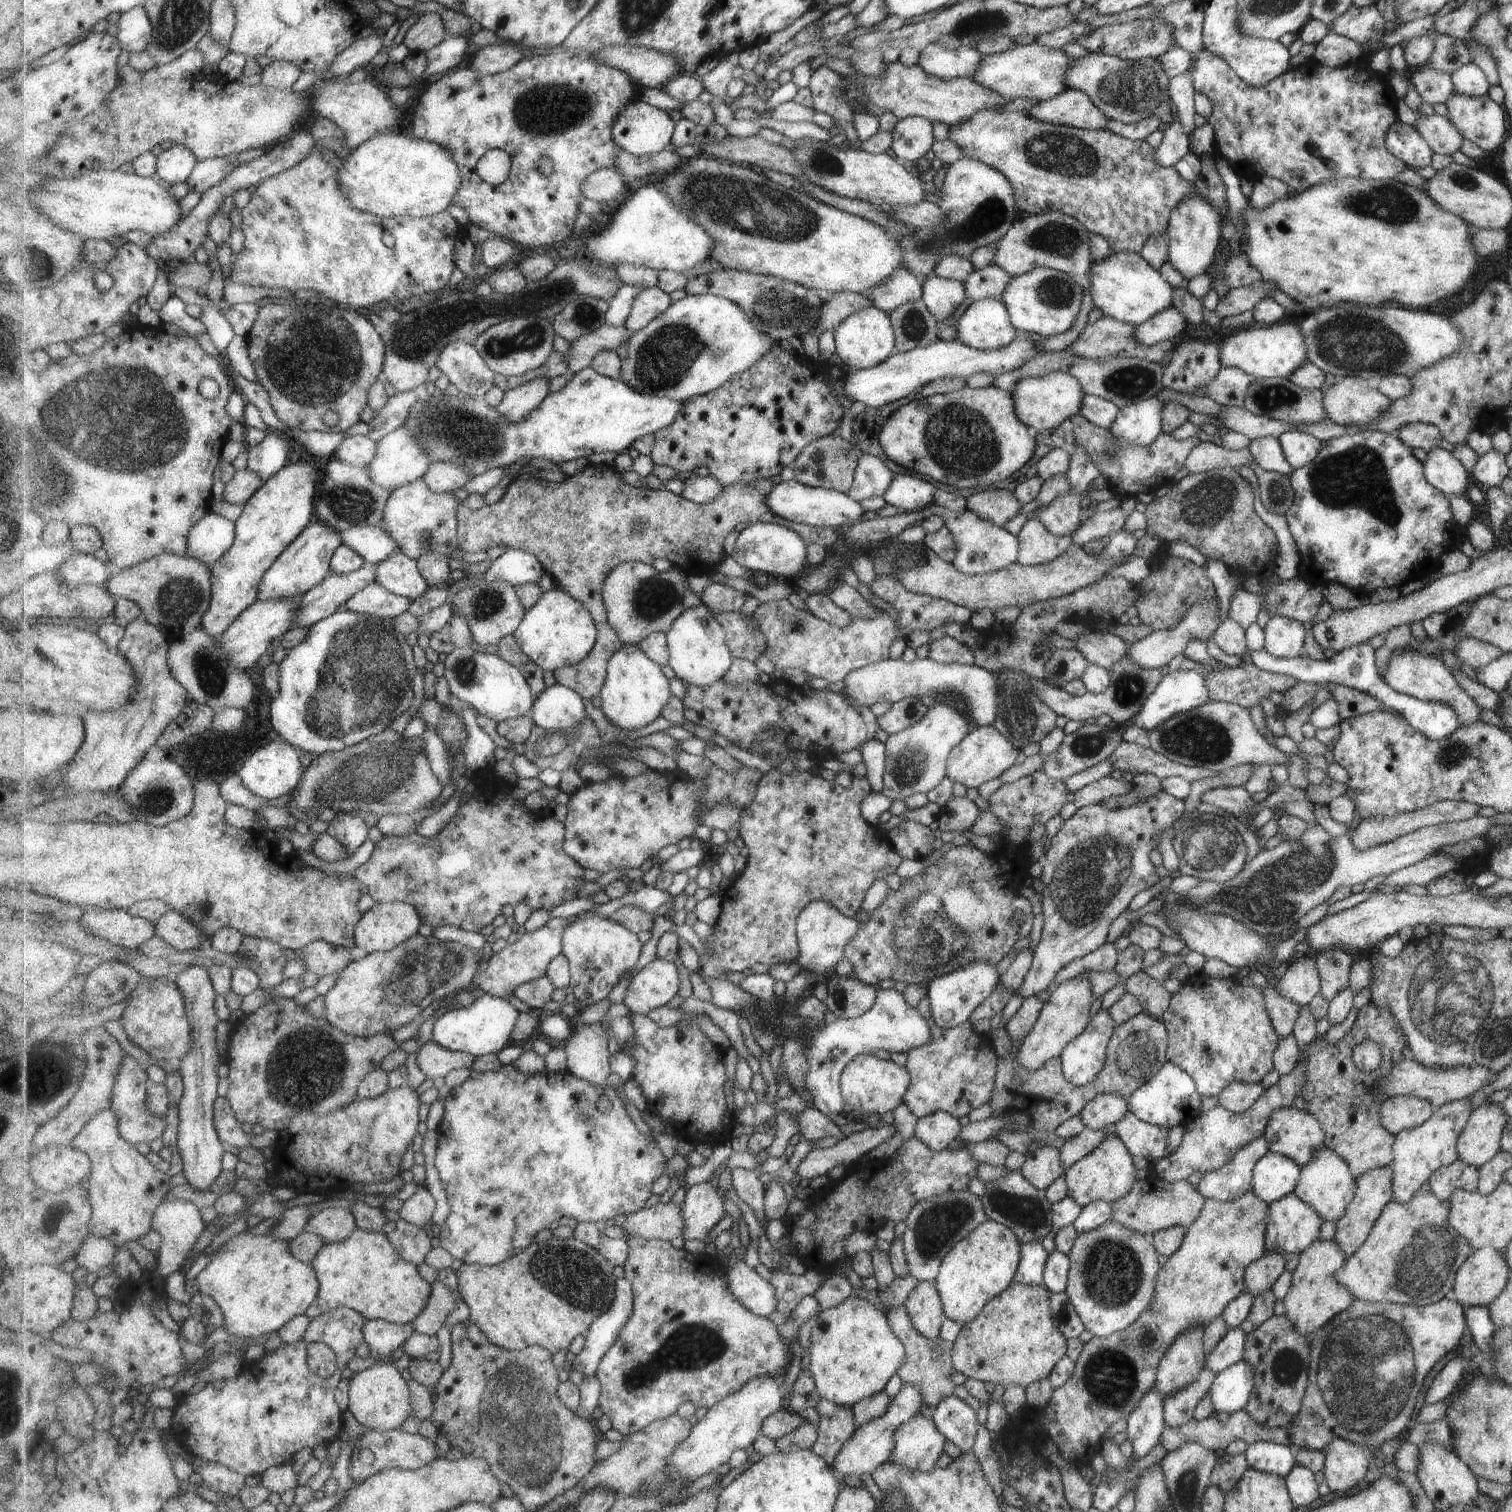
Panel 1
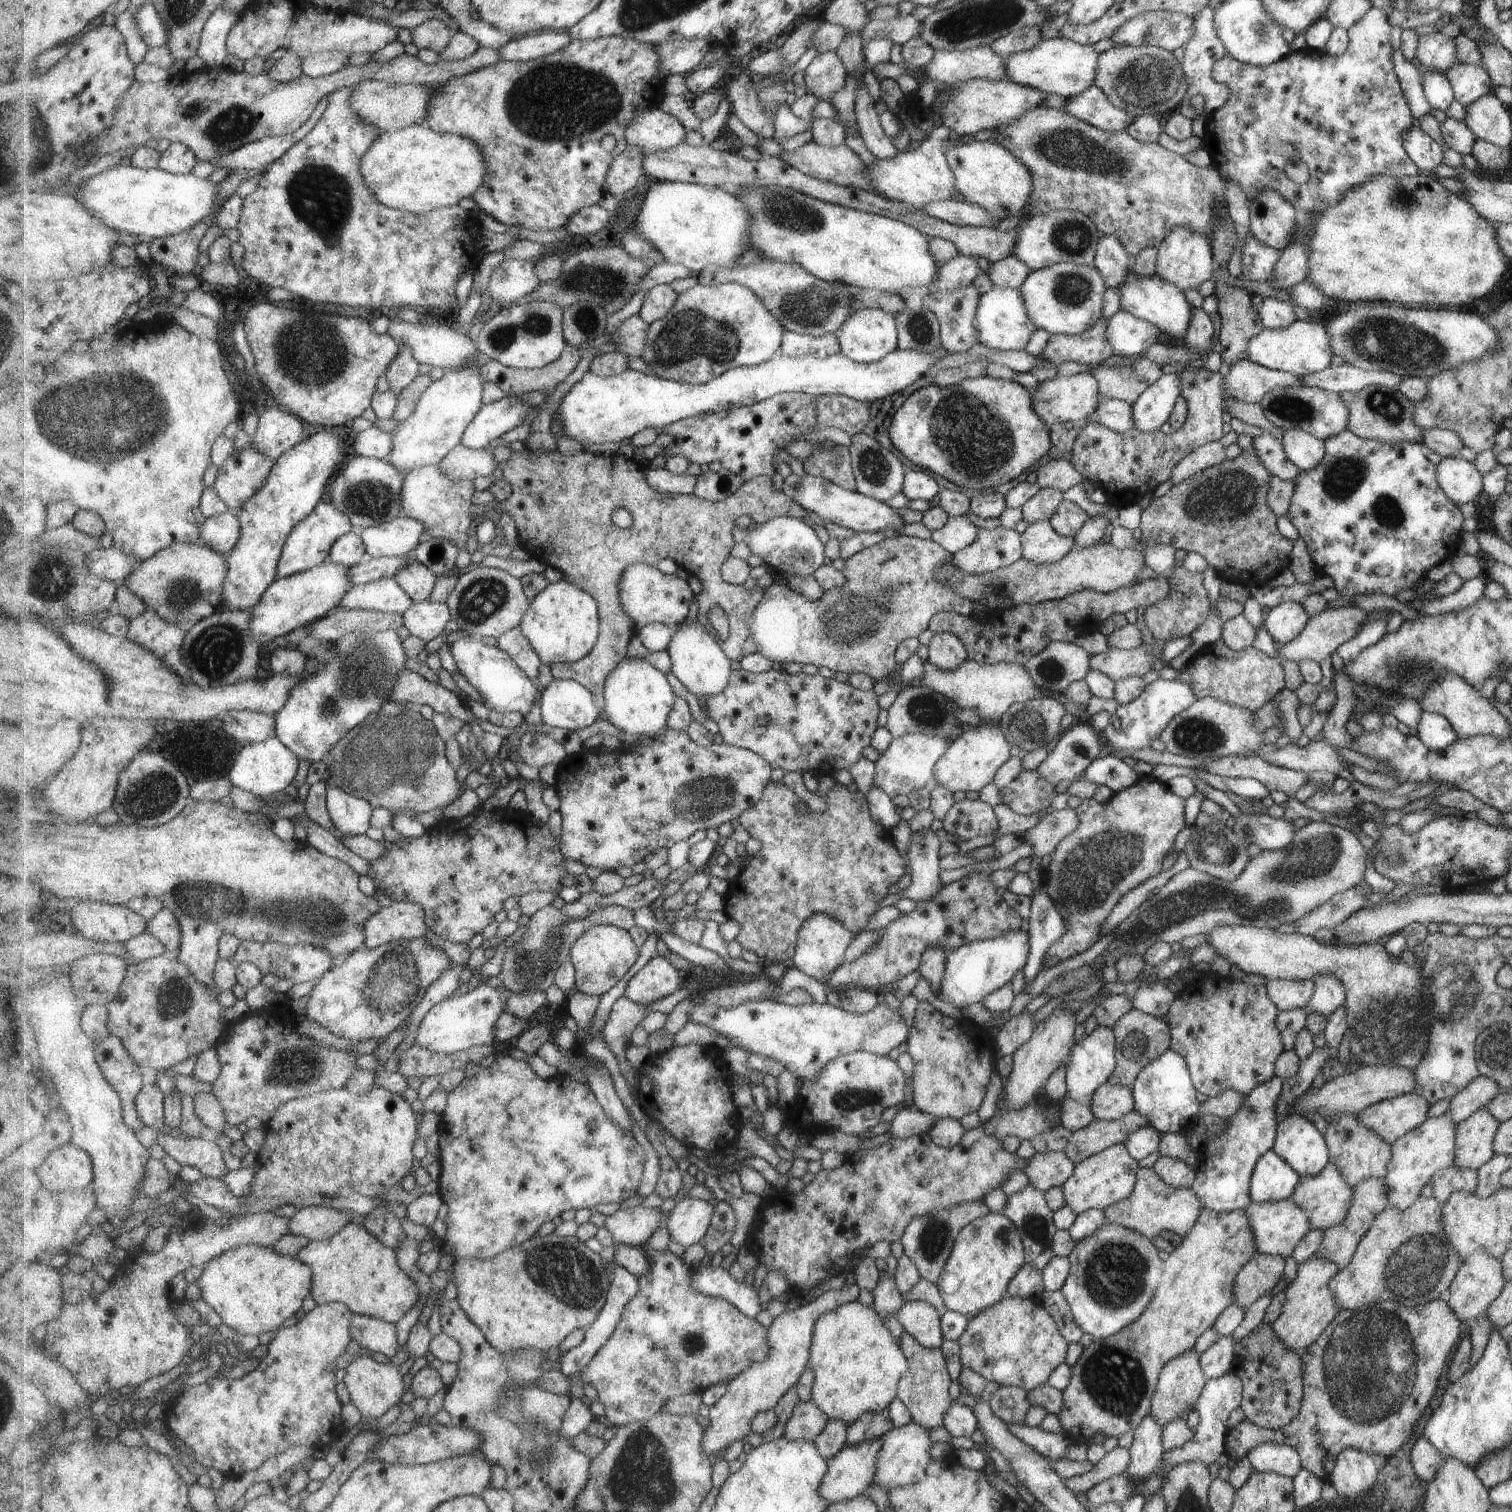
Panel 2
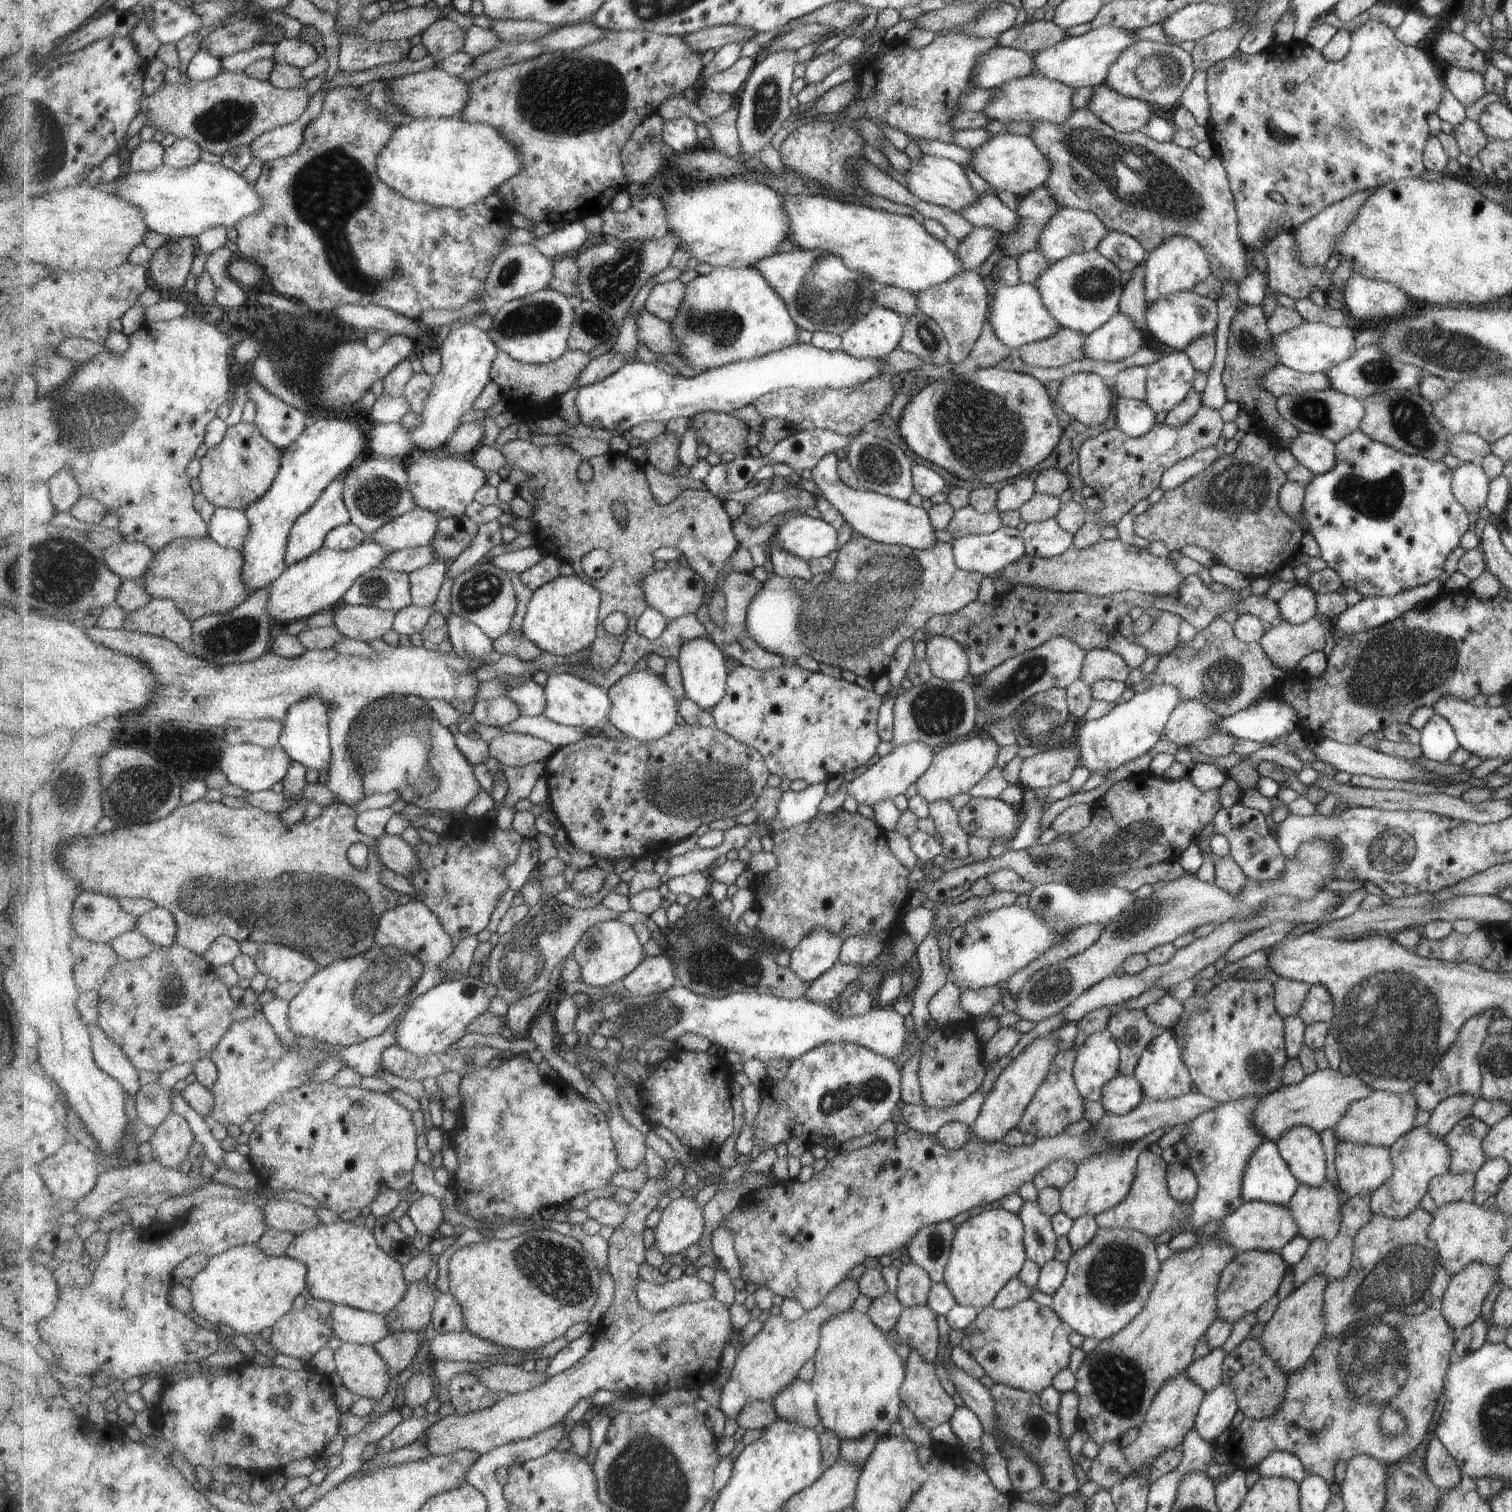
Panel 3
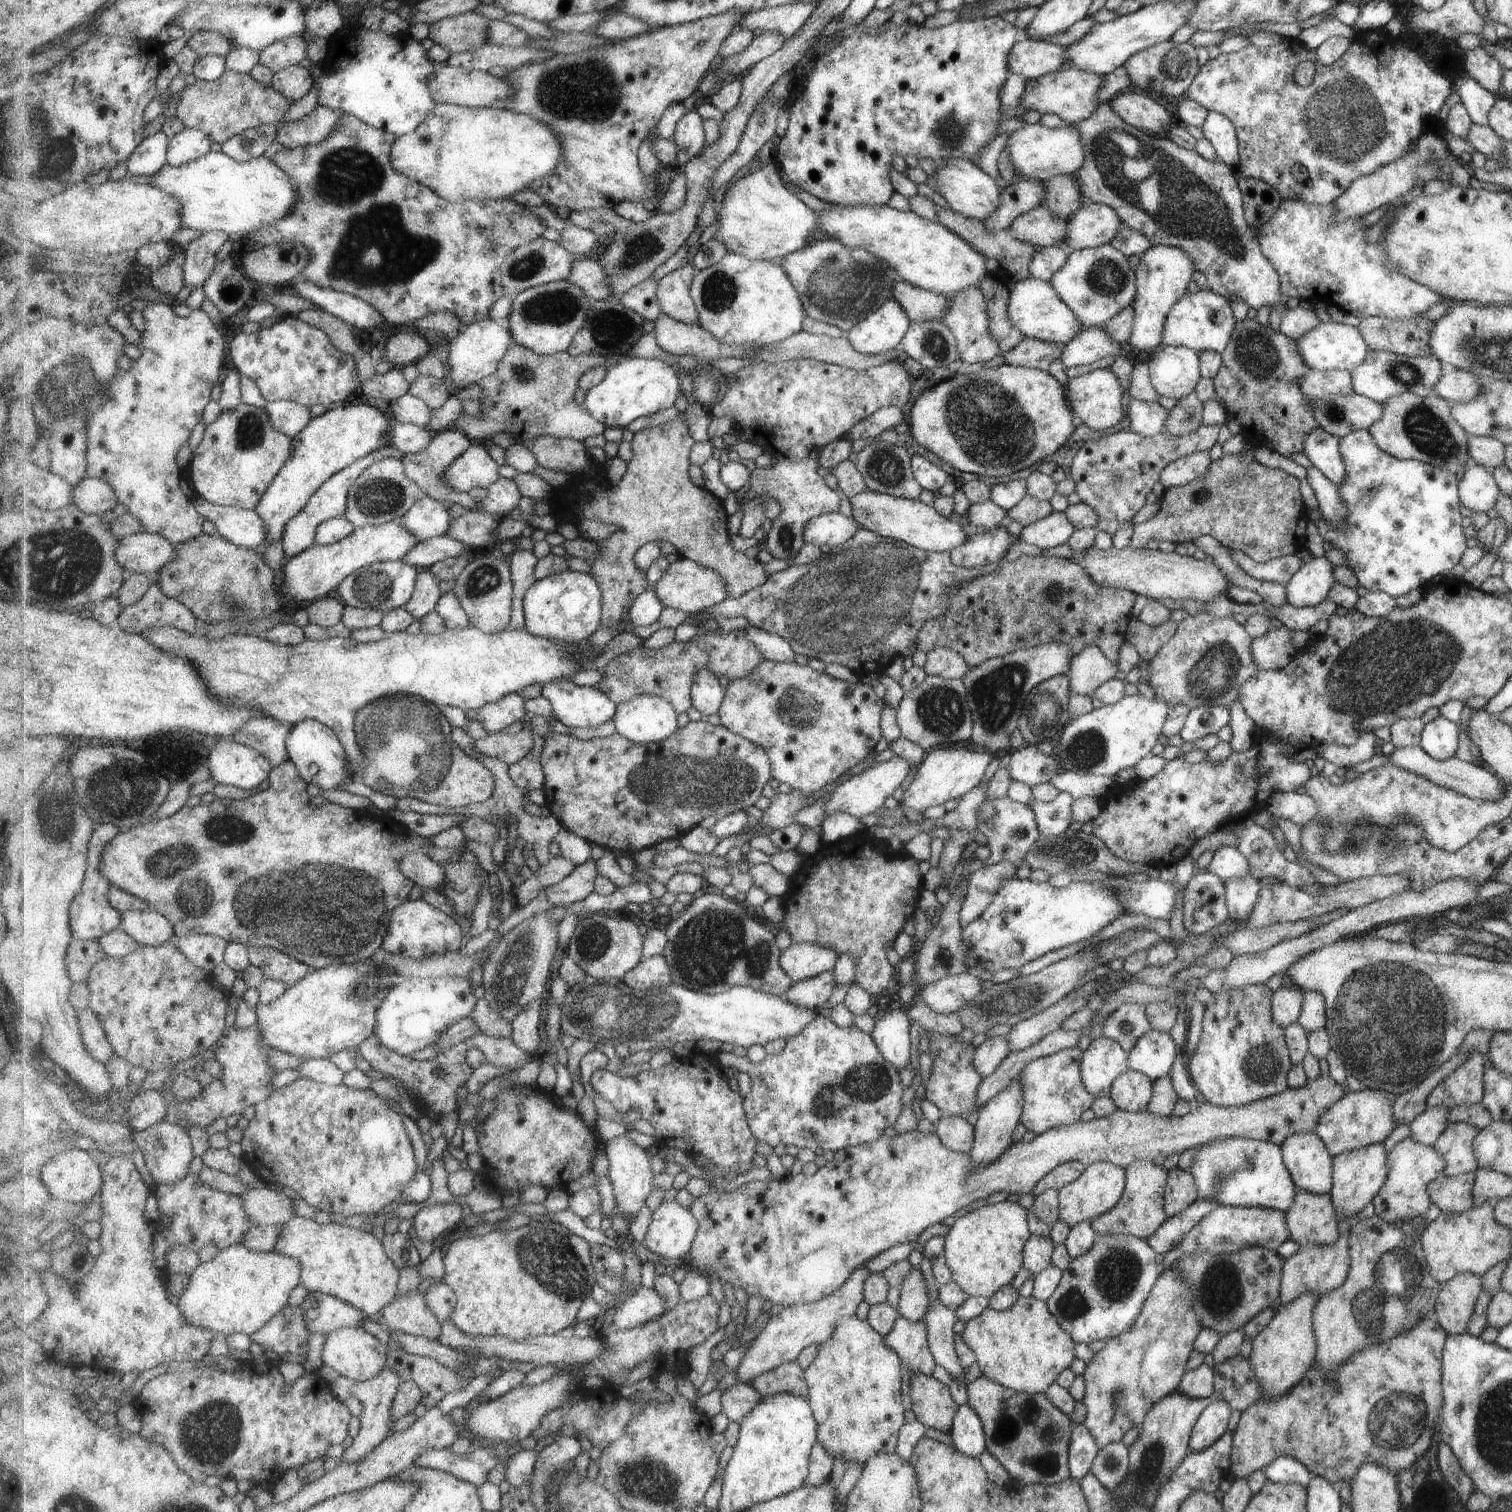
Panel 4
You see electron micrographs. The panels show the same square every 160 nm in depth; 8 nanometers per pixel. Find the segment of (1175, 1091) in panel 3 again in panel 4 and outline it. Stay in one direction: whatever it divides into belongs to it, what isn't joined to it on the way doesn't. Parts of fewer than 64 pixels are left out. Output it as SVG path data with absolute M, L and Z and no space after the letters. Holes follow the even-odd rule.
M1151 1029L1136 1041L1126 1055L1132 1071L1156 1081L1170 1073L1171 1063L1177 1052L1176 1044L1168 1032Z

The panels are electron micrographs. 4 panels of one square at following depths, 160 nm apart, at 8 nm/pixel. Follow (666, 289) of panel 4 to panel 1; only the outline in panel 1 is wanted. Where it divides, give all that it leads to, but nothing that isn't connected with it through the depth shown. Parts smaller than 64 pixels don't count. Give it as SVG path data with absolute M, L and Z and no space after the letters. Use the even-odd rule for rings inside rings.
M643 288L634 298L632 311L625 325L631 334L635 334L661 316L673 303L669 293L663 292L661 288Z

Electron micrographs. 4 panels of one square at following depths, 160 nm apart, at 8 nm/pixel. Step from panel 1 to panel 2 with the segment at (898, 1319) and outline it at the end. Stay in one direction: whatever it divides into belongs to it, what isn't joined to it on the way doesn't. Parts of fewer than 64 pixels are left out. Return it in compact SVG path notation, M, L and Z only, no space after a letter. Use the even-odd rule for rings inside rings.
M905 1331L901 1334L900 1344L902 1351L906 1353L909 1367L906 1374L898 1380L898 1395L896 1397L909 1411L911 1421L920 1424L923 1428L941 1426L942 1416L945 1415L949 1402L952 1402L947 1394L949 1376L945 1370L946 1357L939 1347L928 1349Z

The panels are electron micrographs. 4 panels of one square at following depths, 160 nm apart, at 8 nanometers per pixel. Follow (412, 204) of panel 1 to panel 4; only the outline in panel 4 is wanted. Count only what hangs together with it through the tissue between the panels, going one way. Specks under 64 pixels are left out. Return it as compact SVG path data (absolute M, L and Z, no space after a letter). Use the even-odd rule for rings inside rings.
M437 103L435 108L429 112L426 119L423 120L421 124L414 130L414 132L407 133L406 135L401 135L397 137L397 140L392 146L392 157L391 162L393 168L396 168L401 174L407 176L416 183L424 184L426 187L434 190L440 197L445 200L458 203L469 199L473 200L493 200L493 199L509 199L516 192L527 189L530 184L537 180L538 178L543 178L543 176L548 175L554 171L557 167L557 163L562 159L563 147L558 139L556 132L548 125L539 122L534 116L529 116L523 113L514 113L513 111L508 111L505 108L497 106L497 108L469 108L461 105L450 105L449 103Z

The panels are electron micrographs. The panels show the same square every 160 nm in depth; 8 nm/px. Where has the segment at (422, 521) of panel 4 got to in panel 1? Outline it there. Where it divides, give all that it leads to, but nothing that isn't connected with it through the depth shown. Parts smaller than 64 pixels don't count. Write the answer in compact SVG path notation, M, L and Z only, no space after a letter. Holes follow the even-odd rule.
M381 525L354 526L342 531L346 545L354 548L366 562L378 564L399 550L399 543Z

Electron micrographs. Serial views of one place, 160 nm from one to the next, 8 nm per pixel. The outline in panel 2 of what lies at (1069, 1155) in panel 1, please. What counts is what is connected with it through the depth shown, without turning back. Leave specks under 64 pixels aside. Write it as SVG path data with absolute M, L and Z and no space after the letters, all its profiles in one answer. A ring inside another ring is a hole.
M1133 1110L1118 1119L1093 1118L1089 1124L1068 1136L1063 1152L1072 1162L1078 1163L1112 1144L1122 1143L1131 1131L1145 1125L1150 1125L1148 1119Z

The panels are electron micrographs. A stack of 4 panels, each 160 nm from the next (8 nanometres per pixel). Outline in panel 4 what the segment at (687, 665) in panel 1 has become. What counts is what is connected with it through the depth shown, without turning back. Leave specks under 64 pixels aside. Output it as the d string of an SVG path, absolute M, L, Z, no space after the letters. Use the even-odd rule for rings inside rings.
M703 667L696 674L692 686L693 707L705 718L709 714L718 713L726 693L727 689L721 686L718 674L715 674L709 667Z

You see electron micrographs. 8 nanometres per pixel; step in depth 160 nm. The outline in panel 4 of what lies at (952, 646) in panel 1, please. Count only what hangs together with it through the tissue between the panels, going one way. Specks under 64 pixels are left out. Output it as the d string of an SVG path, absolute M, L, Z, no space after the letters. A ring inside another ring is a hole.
M933 647L926 651L926 661L922 667L927 675L944 679L961 679L969 669L960 654L945 647Z

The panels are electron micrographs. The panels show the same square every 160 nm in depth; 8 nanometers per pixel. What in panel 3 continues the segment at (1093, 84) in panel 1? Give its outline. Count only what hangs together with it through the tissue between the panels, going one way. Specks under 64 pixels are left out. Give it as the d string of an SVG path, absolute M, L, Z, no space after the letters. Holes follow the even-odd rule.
M1136 40L1125 47L1110 64L1103 84L1124 97L1136 98L1157 106L1176 106L1195 72L1191 55L1177 44Z

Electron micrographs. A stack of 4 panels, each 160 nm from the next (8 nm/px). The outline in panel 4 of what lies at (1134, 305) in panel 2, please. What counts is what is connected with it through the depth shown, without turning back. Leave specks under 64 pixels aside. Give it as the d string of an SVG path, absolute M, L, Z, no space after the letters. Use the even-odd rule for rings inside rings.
M1198 290L1186 293L1170 308L1163 323L1161 342L1171 347L1185 347L1195 352L1214 350L1221 354L1230 340L1234 324L1231 310L1227 306L1225 297L1216 295L1213 291Z

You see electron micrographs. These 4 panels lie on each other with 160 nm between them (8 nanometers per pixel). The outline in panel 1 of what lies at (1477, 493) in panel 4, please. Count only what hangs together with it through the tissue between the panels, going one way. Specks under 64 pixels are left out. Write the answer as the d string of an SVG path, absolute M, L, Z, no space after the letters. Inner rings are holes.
M1438 446L1426 452L1422 469L1430 486L1448 495L1463 495L1472 483L1469 472L1459 464L1457 455Z

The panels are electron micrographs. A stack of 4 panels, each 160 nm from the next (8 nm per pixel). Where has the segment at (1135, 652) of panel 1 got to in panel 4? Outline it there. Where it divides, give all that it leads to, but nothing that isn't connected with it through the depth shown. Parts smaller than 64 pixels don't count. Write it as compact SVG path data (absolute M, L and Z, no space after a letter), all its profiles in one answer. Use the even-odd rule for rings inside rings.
M1095 645L1083 647L1070 664L1066 674L1069 693L1090 695L1102 682L1113 679L1117 664L1111 662Z

